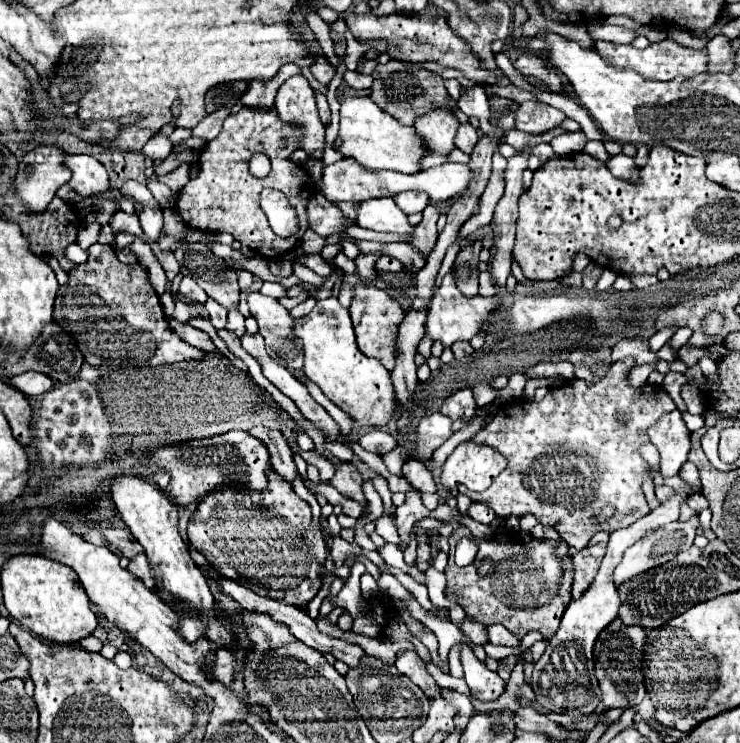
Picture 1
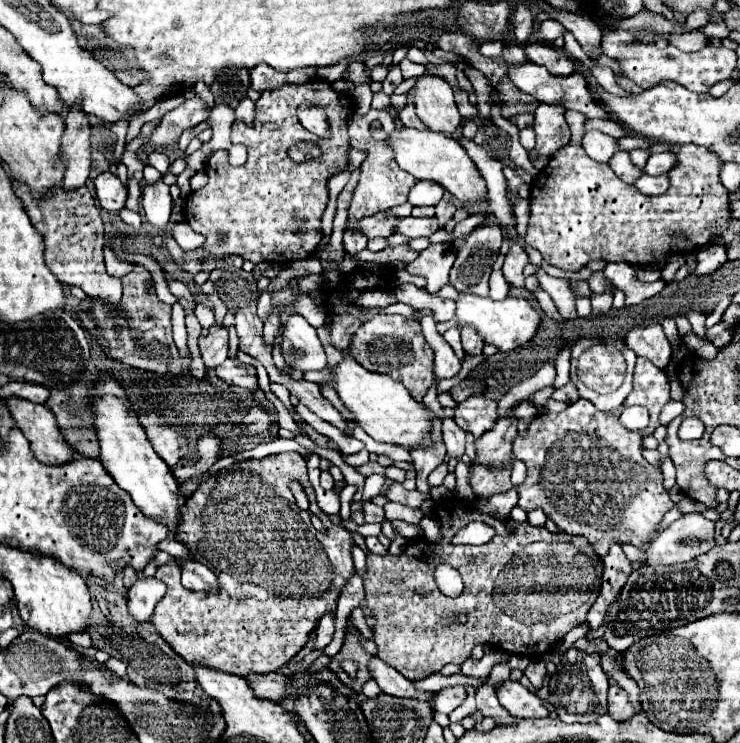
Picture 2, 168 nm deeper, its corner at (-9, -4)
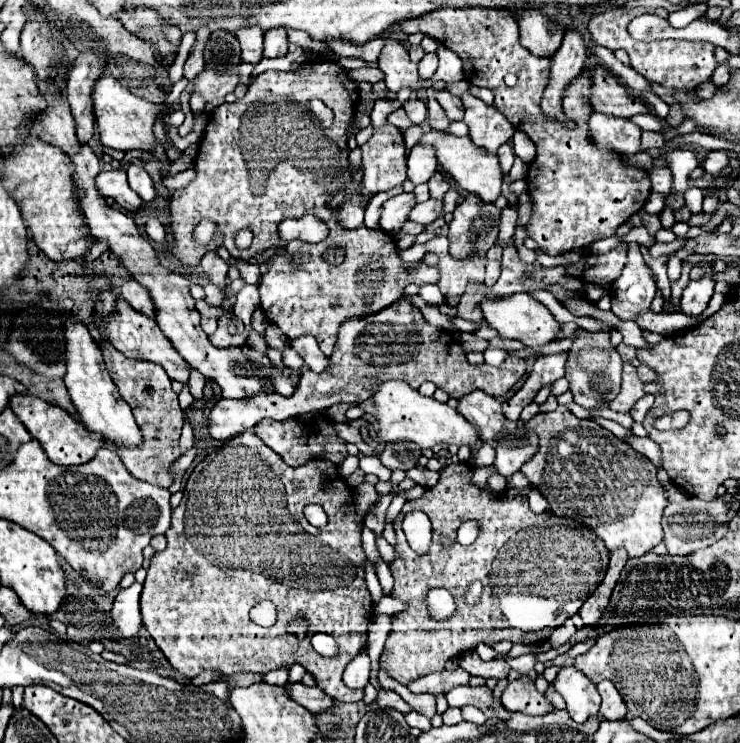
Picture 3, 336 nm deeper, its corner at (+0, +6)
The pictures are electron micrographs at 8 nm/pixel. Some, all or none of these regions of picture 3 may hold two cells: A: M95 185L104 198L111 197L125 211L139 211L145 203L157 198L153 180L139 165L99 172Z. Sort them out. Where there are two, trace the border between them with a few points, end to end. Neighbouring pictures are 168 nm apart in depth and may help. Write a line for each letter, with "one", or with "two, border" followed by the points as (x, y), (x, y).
A: two, border (125, 168), (128, 185), (144, 203)

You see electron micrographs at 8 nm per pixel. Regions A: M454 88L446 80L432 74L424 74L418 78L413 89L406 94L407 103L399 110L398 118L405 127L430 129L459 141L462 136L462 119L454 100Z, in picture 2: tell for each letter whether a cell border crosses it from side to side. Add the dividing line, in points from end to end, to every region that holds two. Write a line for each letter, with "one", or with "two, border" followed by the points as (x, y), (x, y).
A: two, border (412, 89), (412, 103), (415, 112), (419, 120), (426, 127)

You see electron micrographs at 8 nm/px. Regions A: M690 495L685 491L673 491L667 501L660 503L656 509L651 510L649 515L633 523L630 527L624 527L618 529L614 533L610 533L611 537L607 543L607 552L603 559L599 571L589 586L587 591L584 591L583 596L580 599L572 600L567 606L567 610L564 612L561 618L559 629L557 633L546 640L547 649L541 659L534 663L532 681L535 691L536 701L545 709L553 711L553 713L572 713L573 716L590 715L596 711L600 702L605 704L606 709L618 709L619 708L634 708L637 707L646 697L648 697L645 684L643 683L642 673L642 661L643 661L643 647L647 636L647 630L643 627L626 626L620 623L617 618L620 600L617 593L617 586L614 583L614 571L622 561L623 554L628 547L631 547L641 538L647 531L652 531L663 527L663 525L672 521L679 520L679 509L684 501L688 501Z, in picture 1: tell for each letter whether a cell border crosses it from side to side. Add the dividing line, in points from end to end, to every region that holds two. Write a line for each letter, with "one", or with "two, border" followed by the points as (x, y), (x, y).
A: two, border (616, 618), (598, 635), (593, 646), (594, 677), (600, 690), (601, 701)

